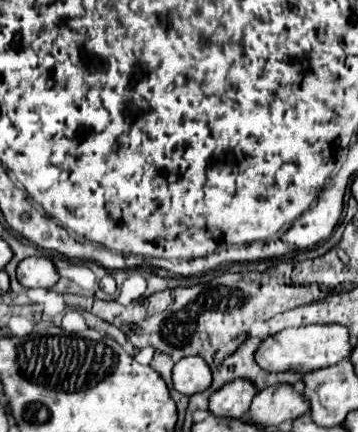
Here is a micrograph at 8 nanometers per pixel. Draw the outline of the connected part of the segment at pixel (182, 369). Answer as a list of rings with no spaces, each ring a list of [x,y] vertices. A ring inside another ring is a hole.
[[[185,356],[173,368],[173,386],[187,396],[207,390],[211,380],[211,368],[201,356]]]

